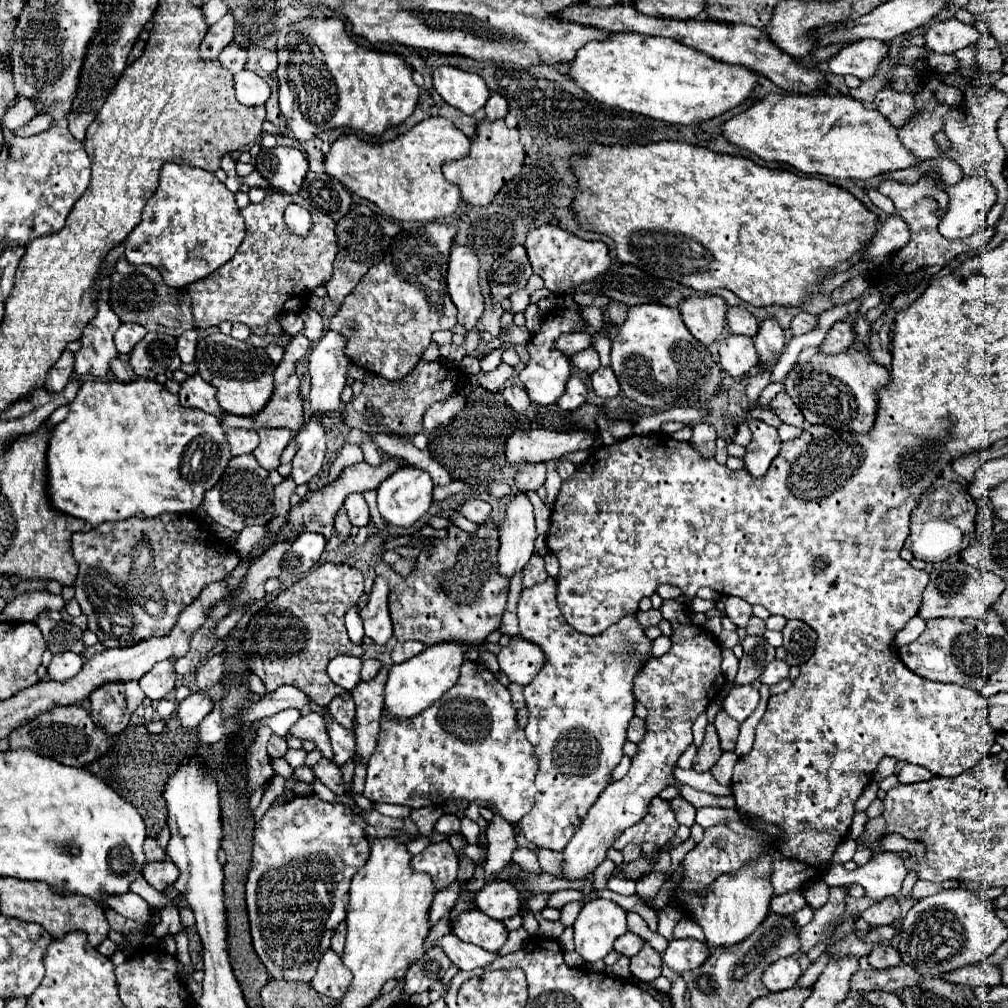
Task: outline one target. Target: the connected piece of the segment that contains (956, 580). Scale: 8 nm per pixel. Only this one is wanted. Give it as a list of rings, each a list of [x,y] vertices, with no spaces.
[[[947,560],[931,570],[931,580],[923,592],[919,616],[929,618],[983,618],[987,610],[999,600],[1005,584],[991,572],[981,572],[963,560]]]

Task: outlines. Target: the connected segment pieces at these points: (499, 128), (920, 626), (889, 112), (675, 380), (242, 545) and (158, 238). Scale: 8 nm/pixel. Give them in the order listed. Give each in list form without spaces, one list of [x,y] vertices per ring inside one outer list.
[[[479,120],[475,136],[471,138],[471,150],[461,160],[451,160],[443,164],[443,174],[449,182],[461,188],[461,198],[473,206],[487,206],[499,188],[513,180],[523,168],[525,150],[519,142],[519,130],[507,128],[505,120]]]
[[[915,616],[909,620],[909,622],[903,628],[903,632],[899,632],[897,634],[897,640],[895,640],[895,644],[897,646],[903,646],[903,644],[907,644],[907,642],[913,642],[913,640],[917,640],[919,638],[919,634],[923,632],[926,628],[926,621],[919,616]]]
[[[883,88],[879,96],[875,98],[875,108],[895,126],[903,128],[907,126],[915,116],[915,100],[911,94],[901,94],[891,88]]]
[[[639,304],[627,310],[627,320],[619,326],[619,336],[611,342],[611,368],[623,394],[649,408],[669,402],[705,406],[723,380],[721,366],[687,332],[679,310],[661,304]]]
[[[255,526],[255,528],[245,528],[245,530],[239,534],[239,542],[235,544],[235,550],[239,550],[239,556],[243,558],[243,556],[247,556],[247,554],[253,550],[253,546],[255,546],[263,536],[265,536],[265,526],[263,526],[263,528],[259,528],[259,526]]]
[[[167,162],[161,166],[159,188],[155,196],[147,202],[143,210],[143,220],[131,230],[131,234],[125,240],[125,260],[137,266],[139,264],[153,266],[161,272],[167,286],[185,288],[191,282],[209,276],[225,262],[229,262],[235,256],[237,248],[241,246],[243,238],[245,238],[245,222],[235,204],[235,194],[227,190],[227,186],[219,182],[215,174],[209,174],[201,168]]]

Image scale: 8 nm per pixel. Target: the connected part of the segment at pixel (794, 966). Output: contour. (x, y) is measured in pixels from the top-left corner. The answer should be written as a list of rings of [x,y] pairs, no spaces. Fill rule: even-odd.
[[[793,956],[783,958],[783,960],[777,960],[767,966],[767,970],[763,974],[763,984],[771,992],[781,992],[781,990],[795,986],[801,974],[803,974],[803,970],[801,970],[797,958],[793,958]]]

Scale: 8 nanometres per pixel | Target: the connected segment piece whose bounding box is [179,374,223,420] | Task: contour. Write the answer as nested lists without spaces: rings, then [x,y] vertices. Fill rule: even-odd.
[[[193,374],[189,380],[181,384],[179,400],[185,408],[199,408],[207,414],[217,416],[219,420],[223,418],[223,408],[217,402],[217,388],[205,382],[199,374]]]

